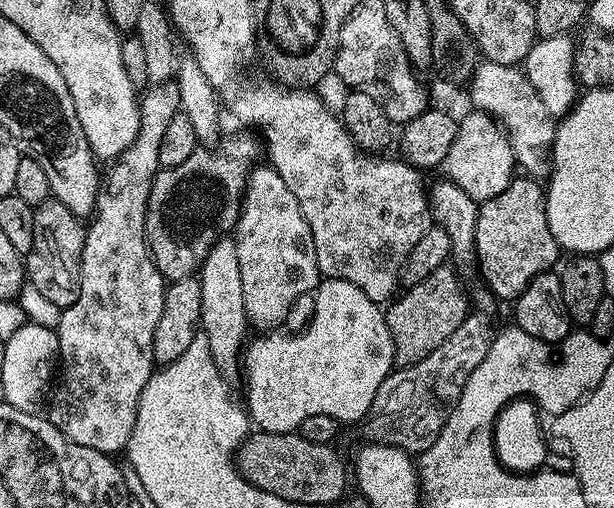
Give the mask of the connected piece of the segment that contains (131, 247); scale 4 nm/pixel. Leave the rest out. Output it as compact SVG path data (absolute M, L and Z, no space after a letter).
M175 84L152 85L143 90L140 97L138 135L132 146L111 162L112 170L109 171L108 178L99 182L96 191L96 208L87 222L84 235L78 299L60 315L58 380L50 397L46 416L54 427L58 427L58 431L62 431L62 435L66 435L66 439L99 453L116 455L119 449L120 452L127 450L136 422L142 387L146 387L154 372L154 327L158 327L158 319L162 315L166 278L158 271L150 255L148 240L144 237L144 224L152 180L161 170L158 146L162 144L162 135L170 124L170 119L174 119L178 112L180 95Z

